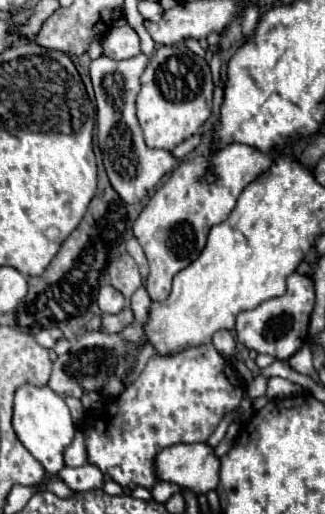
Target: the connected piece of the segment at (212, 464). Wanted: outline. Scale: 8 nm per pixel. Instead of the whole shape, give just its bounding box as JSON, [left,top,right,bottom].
[155,442,219,494]

